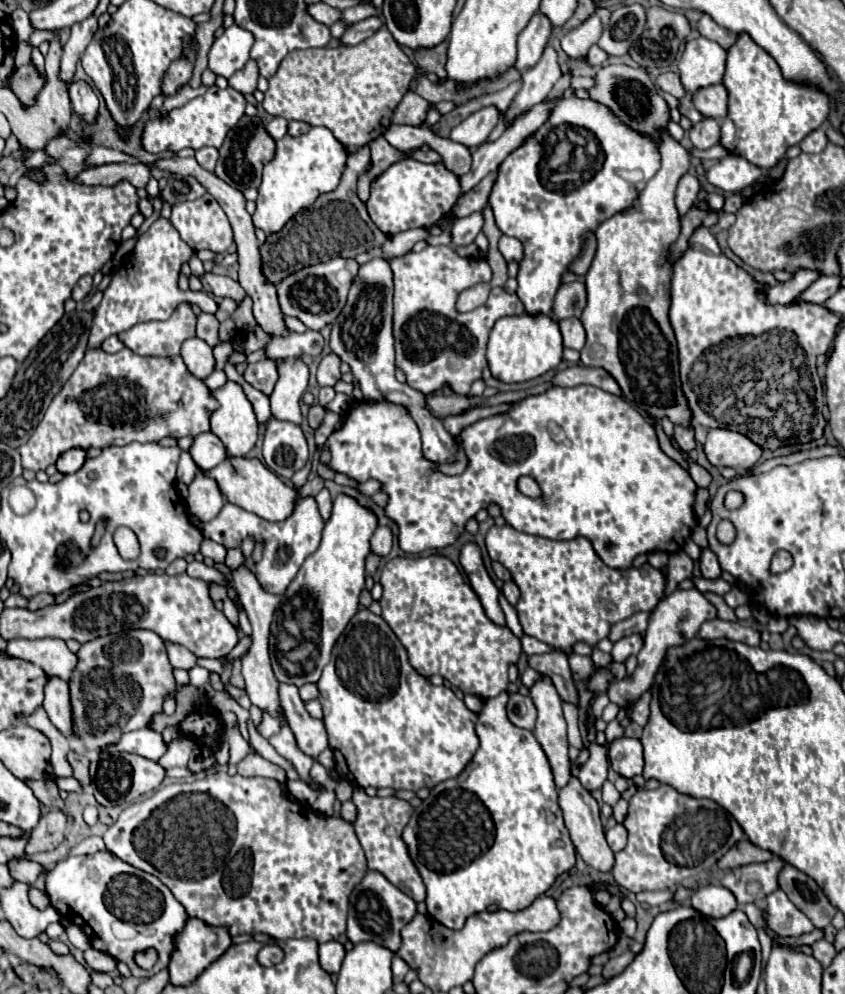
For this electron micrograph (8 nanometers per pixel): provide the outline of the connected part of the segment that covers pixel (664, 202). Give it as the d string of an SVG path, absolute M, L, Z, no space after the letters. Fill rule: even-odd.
M602 67L596 73L596 85L588 89L588 97L608 107L622 123L630 125L640 135L652 137L658 145L662 165L628 209L604 219L596 229L598 251L584 281L588 305L582 311L580 321L586 331L586 345L580 351L580 359L586 367L602 367L612 373L624 399L638 411L650 413L656 419L666 415L672 423L690 425L688 405L680 393L676 339L668 321L668 289L672 275L668 247L680 235L680 215L674 205L674 191L678 179L690 167L690 153L666 133L670 107L658 95L654 81L648 93L624 93L624 101L614 101L614 81L604 75L606 69L608 67Z

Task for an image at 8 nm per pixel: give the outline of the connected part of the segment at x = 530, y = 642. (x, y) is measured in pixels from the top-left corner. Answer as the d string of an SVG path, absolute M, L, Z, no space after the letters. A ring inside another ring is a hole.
M522 635L520 643L522 643L522 649L524 649L526 655L534 655L534 653L552 653L552 651L556 651L556 649L552 649L550 645L546 645L546 643L542 643L542 641L530 637L530 635Z

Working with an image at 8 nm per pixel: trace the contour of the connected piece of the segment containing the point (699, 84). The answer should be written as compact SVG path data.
M698 37L698 39L688 41L684 53L678 59L678 75L680 75L680 81L682 81L684 89L686 89L686 97L692 99L692 95L698 89L722 83L724 63L726 63L726 49L722 49L716 41L710 41L706 37Z

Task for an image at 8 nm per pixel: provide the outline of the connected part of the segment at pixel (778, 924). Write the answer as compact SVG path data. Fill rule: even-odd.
M782 889L766 897L764 913L768 927L780 937L800 937L814 929L810 919L796 905L792 905Z

